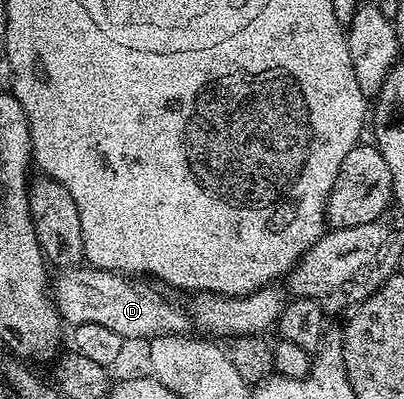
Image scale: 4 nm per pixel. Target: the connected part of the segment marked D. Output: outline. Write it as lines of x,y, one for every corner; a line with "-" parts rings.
75,267
63,272
61,276
55,285
53,282
52,296
58,315
67,326
100,323
100,327
116,331
116,335
127,342
145,342
156,337
186,335
191,332
192,322
185,308
176,309
160,294
144,285
137,285
134,282
137,280
93,267

